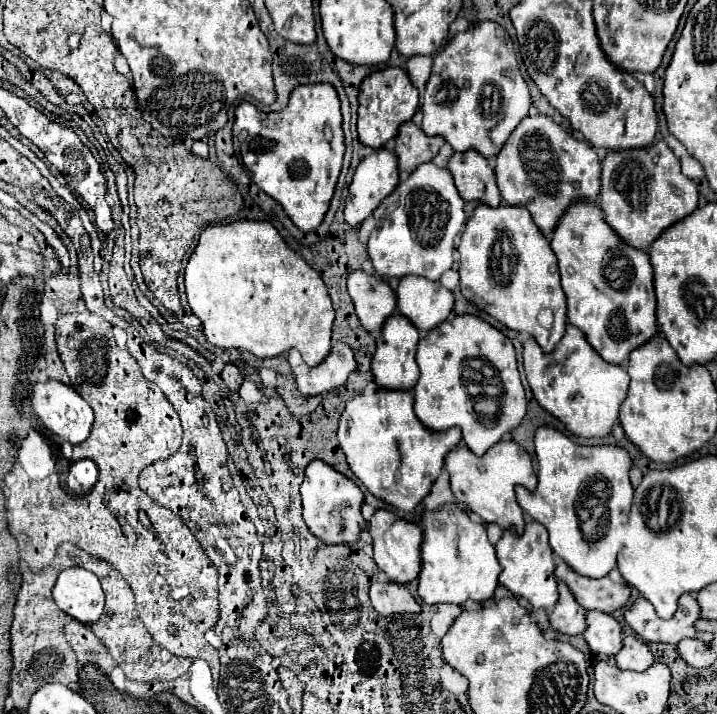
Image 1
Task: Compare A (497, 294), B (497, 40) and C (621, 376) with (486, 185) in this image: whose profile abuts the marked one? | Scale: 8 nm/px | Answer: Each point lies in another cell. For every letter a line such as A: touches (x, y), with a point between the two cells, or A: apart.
A: touches (489, 205)
B: touches (472, 150)
C: apart

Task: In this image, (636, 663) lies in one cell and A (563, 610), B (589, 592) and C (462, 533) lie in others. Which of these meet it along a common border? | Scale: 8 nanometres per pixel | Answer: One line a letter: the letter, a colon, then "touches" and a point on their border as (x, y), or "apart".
A: apart
B: apart
C: apart

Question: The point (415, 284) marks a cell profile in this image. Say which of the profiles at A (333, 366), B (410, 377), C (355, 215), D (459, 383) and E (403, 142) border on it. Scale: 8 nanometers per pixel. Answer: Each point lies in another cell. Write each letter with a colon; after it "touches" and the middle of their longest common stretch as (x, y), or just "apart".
A: apart
B: touches (411, 322)
C: apart
D: touches (435, 326)
E: apart

